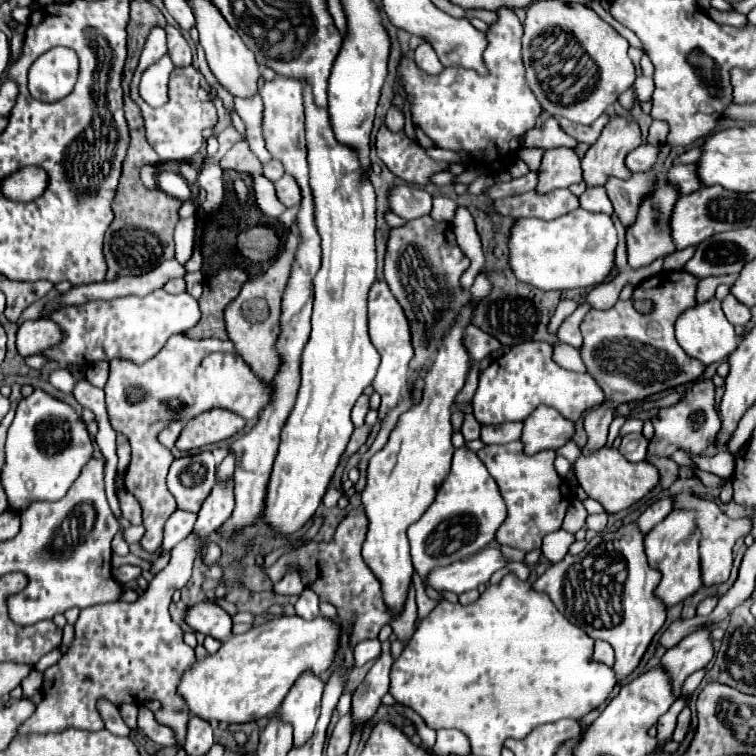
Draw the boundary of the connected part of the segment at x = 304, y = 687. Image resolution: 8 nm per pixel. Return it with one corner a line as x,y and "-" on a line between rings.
304,677
304,681
288,693
284,705
278,709
278,717
294,729
294,747
304,745
314,735
314,727
320,717
322,691
324,683
320,677

